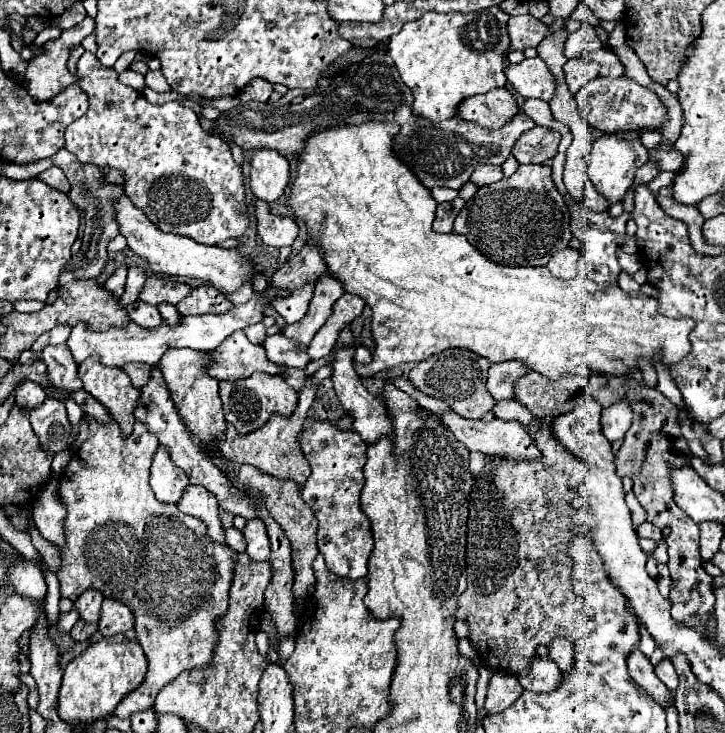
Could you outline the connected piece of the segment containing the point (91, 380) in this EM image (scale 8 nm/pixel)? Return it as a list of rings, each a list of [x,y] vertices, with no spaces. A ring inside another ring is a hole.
[[[89,356],[79,364],[79,378],[83,380],[83,390],[99,400],[119,422],[121,432],[129,436],[135,424],[133,412],[139,404],[141,388],[135,388],[121,368],[103,366],[97,356]]]

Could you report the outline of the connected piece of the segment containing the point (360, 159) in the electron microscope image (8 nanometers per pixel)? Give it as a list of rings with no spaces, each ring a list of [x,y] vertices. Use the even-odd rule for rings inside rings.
[[[361,124],[361,126],[353,126],[353,128],[333,128],[333,132],[323,132],[323,136],[311,136],[309,144],[305,146],[305,152],[301,154],[299,160],[299,168],[297,168],[297,176],[293,182],[293,190],[289,196],[289,208],[295,210],[295,214],[299,218],[303,218],[307,222],[309,234],[317,240],[317,244],[321,246],[321,250],[325,252],[325,260],[327,260],[327,270],[331,274],[335,274],[337,278],[341,278],[343,286],[347,292],[361,296],[373,310],[373,322],[371,322],[371,332],[373,332],[373,340],[375,340],[375,350],[373,350],[373,361],[369,365],[357,364],[354,361],[354,368],[361,377],[372,376],[387,368],[405,364],[405,362],[421,362],[425,358],[429,358],[431,354],[443,352],[447,348],[469,348],[481,356],[485,356],[491,362],[505,362],[505,360],[523,360],[527,362],[527,366],[531,370],[541,372],[543,376],[547,376],[549,380],[559,380],[563,374],[571,374],[571,358],[583,360],[593,372],[601,372],[601,374],[609,374],[609,376],[625,376],[629,372],[639,370],[639,358],[647,360],[651,366],[655,366],[655,356],[659,356],[659,362],[669,368],[677,362],[681,362],[689,352],[691,352],[691,342],[689,342],[689,334],[695,328],[695,320],[693,318],[667,318],[659,312],[659,302],[647,294],[639,292],[625,292],[619,288],[619,284],[607,284],[601,288],[601,284],[583,278],[583,276],[575,276],[571,280],[561,280],[555,278],[547,266],[501,266],[491,262],[489,258],[485,258],[483,254],[479,254],[477,248],[473,248],[465,236],[461,234],[437,234],[432,229],[432,219],[435,218],[437,202],[431,198],[431,192],[413,176],[409,174],[409,168],[405,168],[405,164],[397,164],[397,160],[393,160],[393,152],[389,152],[389,140],[393,140],[393,136],[397,134],[397,124]]]

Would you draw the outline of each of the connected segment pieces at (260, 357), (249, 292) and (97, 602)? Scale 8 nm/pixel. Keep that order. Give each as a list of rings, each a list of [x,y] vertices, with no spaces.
[[[237,330],[225,340],[225,344],[221,344],[221,348],[213,352],[213,364],[209,372],[219,380],[239,380],[251,372],[281,374],[281,368],[267,360],[263,346],[251,344],[245,332]]]
[[[245,282],[237,292],[233,294],[226,294],[227,298],[231,300],[233,305],[242,304],[249,300],[253,295],[253,287],[251,282]]]
[[[85,590],[75,606],[79,610],[79,616],[85,620],[85,622],[97,622],[99,616],[101,616],[101,602],[103,602],[103,594],[97,592],[97,590]]]

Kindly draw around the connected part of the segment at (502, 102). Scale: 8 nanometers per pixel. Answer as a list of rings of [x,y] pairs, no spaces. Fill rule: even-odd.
[[[495,88],[487,94],[469,96],[459,104],[457,110],[461,112],[461,118],[473,120],[487,128],[501,128],[509,120],[509,116],[515,116],[519,112],[513,94],[505,88]]]

